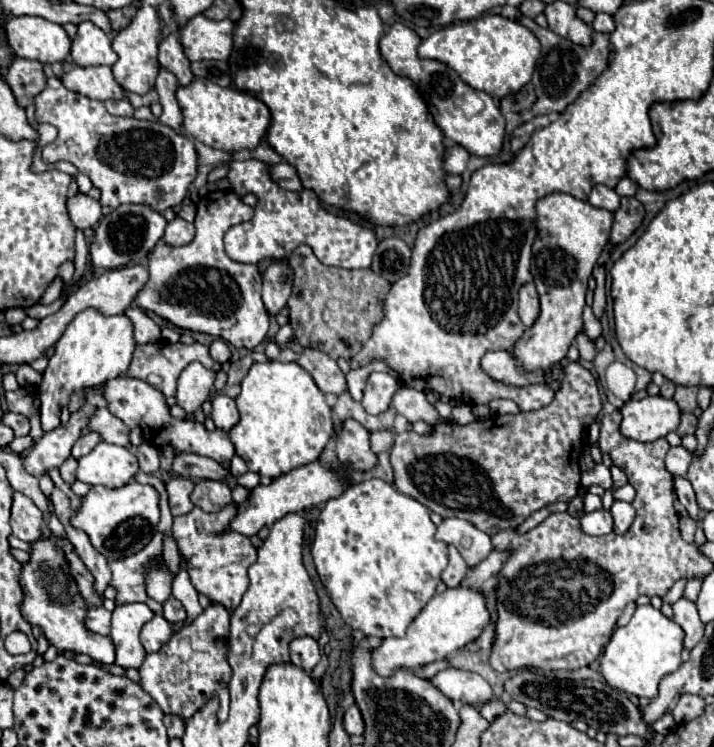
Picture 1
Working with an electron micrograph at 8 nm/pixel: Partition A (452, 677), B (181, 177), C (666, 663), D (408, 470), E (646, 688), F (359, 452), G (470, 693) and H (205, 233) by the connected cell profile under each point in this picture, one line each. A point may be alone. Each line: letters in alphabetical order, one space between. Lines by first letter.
A G
B
C E
D
F
H

